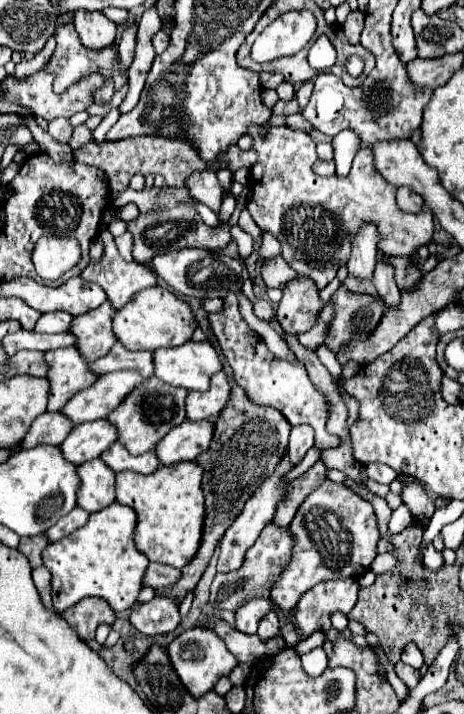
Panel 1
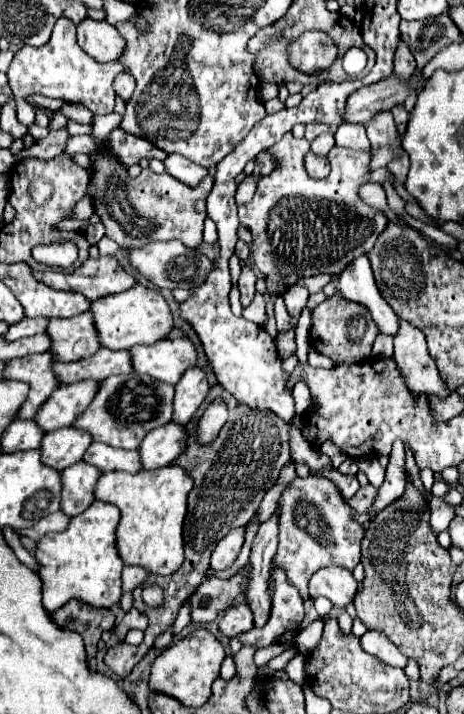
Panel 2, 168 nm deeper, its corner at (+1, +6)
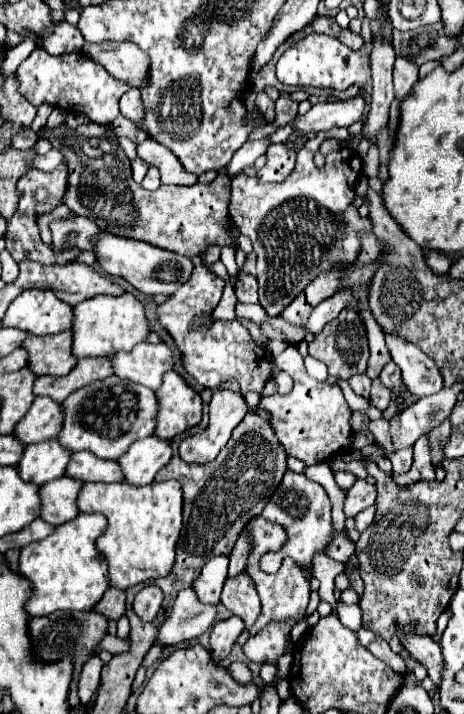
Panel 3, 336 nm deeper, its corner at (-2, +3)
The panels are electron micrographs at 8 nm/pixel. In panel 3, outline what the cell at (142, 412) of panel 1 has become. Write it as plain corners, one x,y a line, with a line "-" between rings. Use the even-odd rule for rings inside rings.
108,376
72,392
62,402
64,422
56,436
68,452
88,450
102,460
118,460
132,442
152,436
156,428
156,394
150,388

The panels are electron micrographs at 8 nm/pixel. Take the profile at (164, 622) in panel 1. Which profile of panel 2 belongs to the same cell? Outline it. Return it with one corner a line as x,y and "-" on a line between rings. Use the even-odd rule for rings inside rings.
133,607
133,609
127,611
127,615
123,617
123,621
117,625
117,635
119,635
119,637
125,637
127,629
141,629
141,631
143,631
143,629
147,629
147,625
149,625
147,615
139,613
139,611

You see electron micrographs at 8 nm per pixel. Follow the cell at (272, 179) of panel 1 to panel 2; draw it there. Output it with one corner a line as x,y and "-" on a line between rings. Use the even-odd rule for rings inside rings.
285,133
281,141
277,141
273,147
269,147
267,153
273,155
275,159
275,169
261,177
257,181
257,191
251,203
239,207
239,221
247,225
253,233
253,243
251,243
251,255
255,259
257,269
265,275
267,281
267,291
279,289
279,285
289,287
295,285
299,277
313,277
321,273
341,273
345,265
355,261
359,255
365,255
373,249
377,237
387,229
387,215
371,205
367,205
359,197
359,187
373,181
373,183
385,183
385,181
395,181
393,173
385,169
375,169
369,171
369,153
367,151
351,151
351,149
341,149
333,147
329,153
329,163
331,163
331,173
323,179
313,179
305,171
305,155
309,153
311,143
303,137
297,139
293,133

